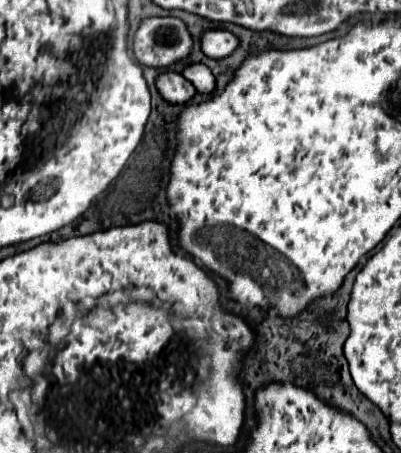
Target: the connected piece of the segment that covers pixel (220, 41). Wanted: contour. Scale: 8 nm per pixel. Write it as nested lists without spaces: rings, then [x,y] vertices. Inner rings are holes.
[[[208,30],[200,38],[200,48],[210,58],[224,58],[238,46],[238,38],[226,30]]]

